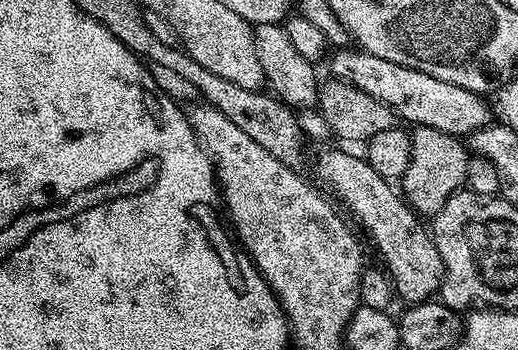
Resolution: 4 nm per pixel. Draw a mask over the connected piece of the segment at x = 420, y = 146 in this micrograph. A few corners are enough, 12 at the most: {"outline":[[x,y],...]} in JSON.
{"outline":[[412,126],[399,189],[432,219],[465,185],[462,138]]}

